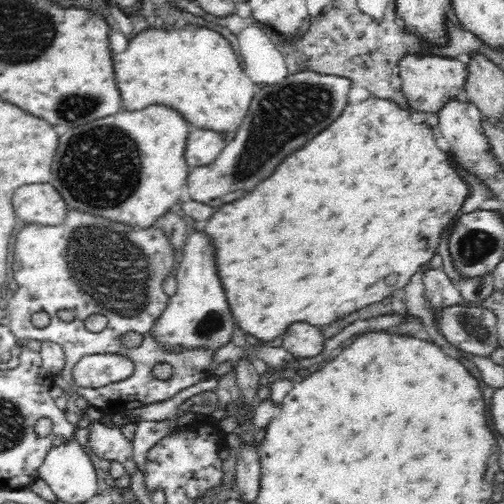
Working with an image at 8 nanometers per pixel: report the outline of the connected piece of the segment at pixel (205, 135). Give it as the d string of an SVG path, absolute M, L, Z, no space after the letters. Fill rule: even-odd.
M194 125L191 127L186 146L186 157L190 166L212 162L226 148L228 134L222 129Z

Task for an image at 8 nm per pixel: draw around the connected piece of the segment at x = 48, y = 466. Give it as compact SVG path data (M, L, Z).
M76 434L64 439L58 446L48 449L45 459L37 470L37 476L47 482L54 494L58 496L58 500L62 502L84 503L98 492L98 472L86 446L82 446Z

